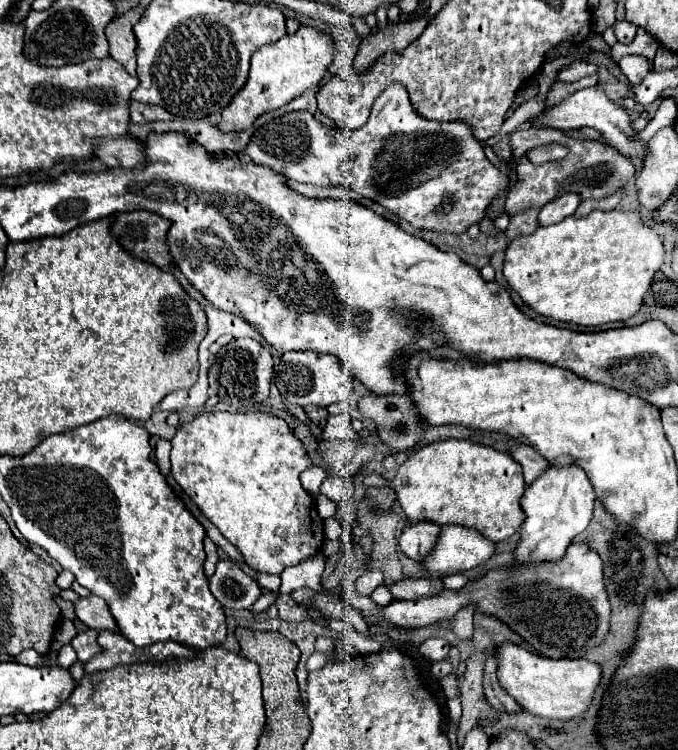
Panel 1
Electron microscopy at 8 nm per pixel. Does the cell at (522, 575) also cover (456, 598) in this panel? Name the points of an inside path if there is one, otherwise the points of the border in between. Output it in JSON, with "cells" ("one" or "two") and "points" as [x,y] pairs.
{"cells":"one","points":[[489,590]]}

